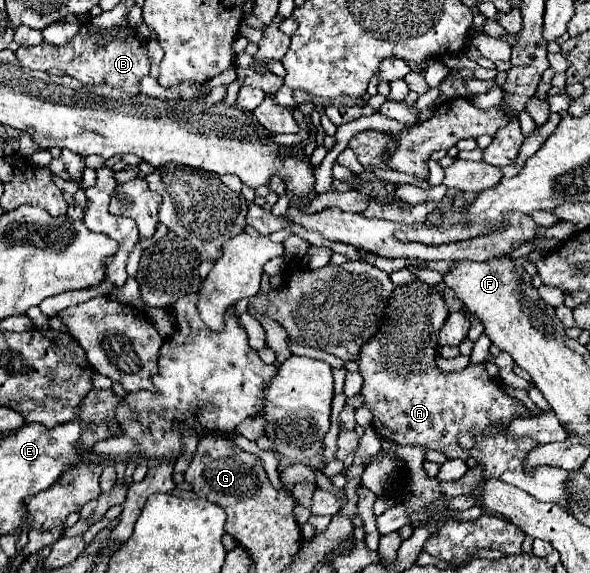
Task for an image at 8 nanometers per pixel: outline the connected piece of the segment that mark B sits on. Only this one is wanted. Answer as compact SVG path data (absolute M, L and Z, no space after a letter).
M82 26L80 34L74 38L74 42L66 46L52 46L52 44L38 44L38 46L20 46L16 50L16 58L20 60L22 66L32 68L32 70L52 70L60 68L68 76L78 78L82 84L104 84L108 82L114 88L120 88L128 94L138 94L140 92L140 80L148 74L148 52L142 42L136 40L130 28L122 28L120 34L106 42L106 46L98 46L96 38L88 34L86 26Z

